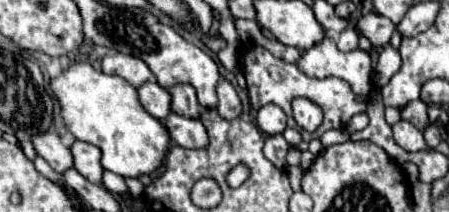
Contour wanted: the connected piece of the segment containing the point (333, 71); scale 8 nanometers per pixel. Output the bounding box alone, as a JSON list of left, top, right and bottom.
[317,37,373,99]

